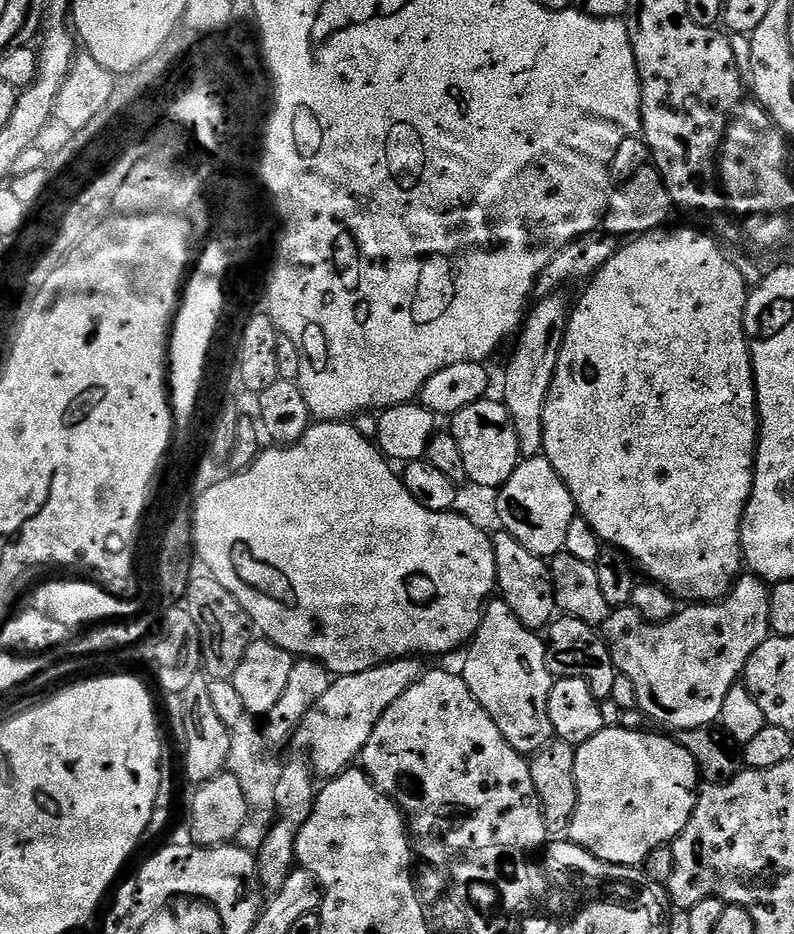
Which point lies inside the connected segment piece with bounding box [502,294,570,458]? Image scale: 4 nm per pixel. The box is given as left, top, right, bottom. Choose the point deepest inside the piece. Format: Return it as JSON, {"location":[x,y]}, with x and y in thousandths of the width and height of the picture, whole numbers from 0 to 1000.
{"location":[665,403]}

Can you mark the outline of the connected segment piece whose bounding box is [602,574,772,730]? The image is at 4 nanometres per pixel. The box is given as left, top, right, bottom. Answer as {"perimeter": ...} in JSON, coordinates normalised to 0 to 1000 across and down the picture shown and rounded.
{"perimeter":[[[937,615],[928,620],[922,626],[921,634],[909,642],[901,645],[872,645],[865,649],[858,650],[849,662],[844,662],[832,668],[820,668],[814,666],[804,656],[793,649],[785,651],[772,651],[767,654],[763,666],[758,669],[758,680],[766,695],[771,701],[771,708],[776,714],[777,721],[788,726],[793,726],[793,730],[798,730],[798,739],[804,739],[802,759],[806,759],[816,767],[817,772],[838,775],[841,779],[866,779],[865,782],[887,782],[893,777],[901,776],[907,770],[907,761],[909,760],[909,752],[914,747],[914,743],[928,731],[929,725],[936,721],[940,709],[950,700],[950,696],[955,696],[955,692],[960,692],[960,687],[967,684],[972,667],[970,666],[970,640],[972,635],[969,626],[958,621],[955,617]]]}

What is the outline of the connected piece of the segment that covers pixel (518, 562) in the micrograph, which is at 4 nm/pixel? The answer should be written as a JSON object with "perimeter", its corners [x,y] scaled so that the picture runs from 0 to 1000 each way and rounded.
{"perimeter":[[[634,567],[626,571],[620,574],[620,588],[628,641],[635,642],[642,653],[647,653],[657,670],[671,675],[689,673],[703,655],[691,601],[684,595],[668,593],[668,589],[662,589],[662,585],[657,585],[647,572]]]}

